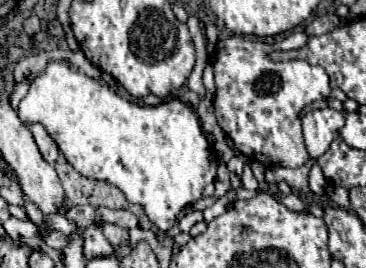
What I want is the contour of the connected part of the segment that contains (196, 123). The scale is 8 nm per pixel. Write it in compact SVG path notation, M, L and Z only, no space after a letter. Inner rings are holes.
M48 62L46 72L30 84L30 92L22 98L18 116L24 124L40 122L82 176L120 188L126 200L140 204L150 222L162 232L170 230L176 214L202 198L204 186L216 178L216 164L212 164L212 152L194 108L188 108L180 100L168 100L160 106L132 104L112 92L104 82L88 78L66 62Z

